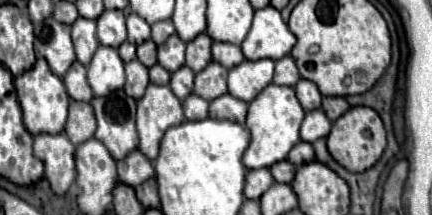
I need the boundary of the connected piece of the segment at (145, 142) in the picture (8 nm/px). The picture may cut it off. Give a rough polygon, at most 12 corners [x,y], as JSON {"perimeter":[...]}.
{"perimeter":[[150,83],[138,99],[138,149],[156,159],[166,129],[184,121],[180,99]]}

